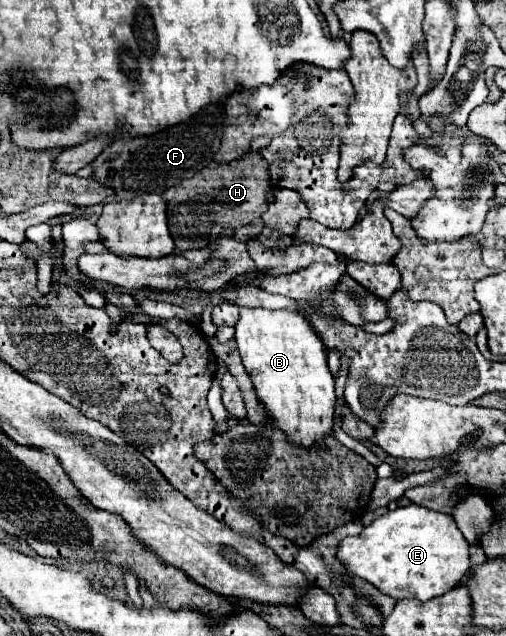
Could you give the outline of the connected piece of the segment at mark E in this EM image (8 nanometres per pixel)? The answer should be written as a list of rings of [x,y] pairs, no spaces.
[[[411,503],[407,507],[387,511],[363,531],[369,533],[343,539],[337,557],[355,577],[369,581],[381,593],[387,593],[395,599],[409,597],[429,601],[445,595],[471,569],[469,543],[457,529],[451,515]]]

